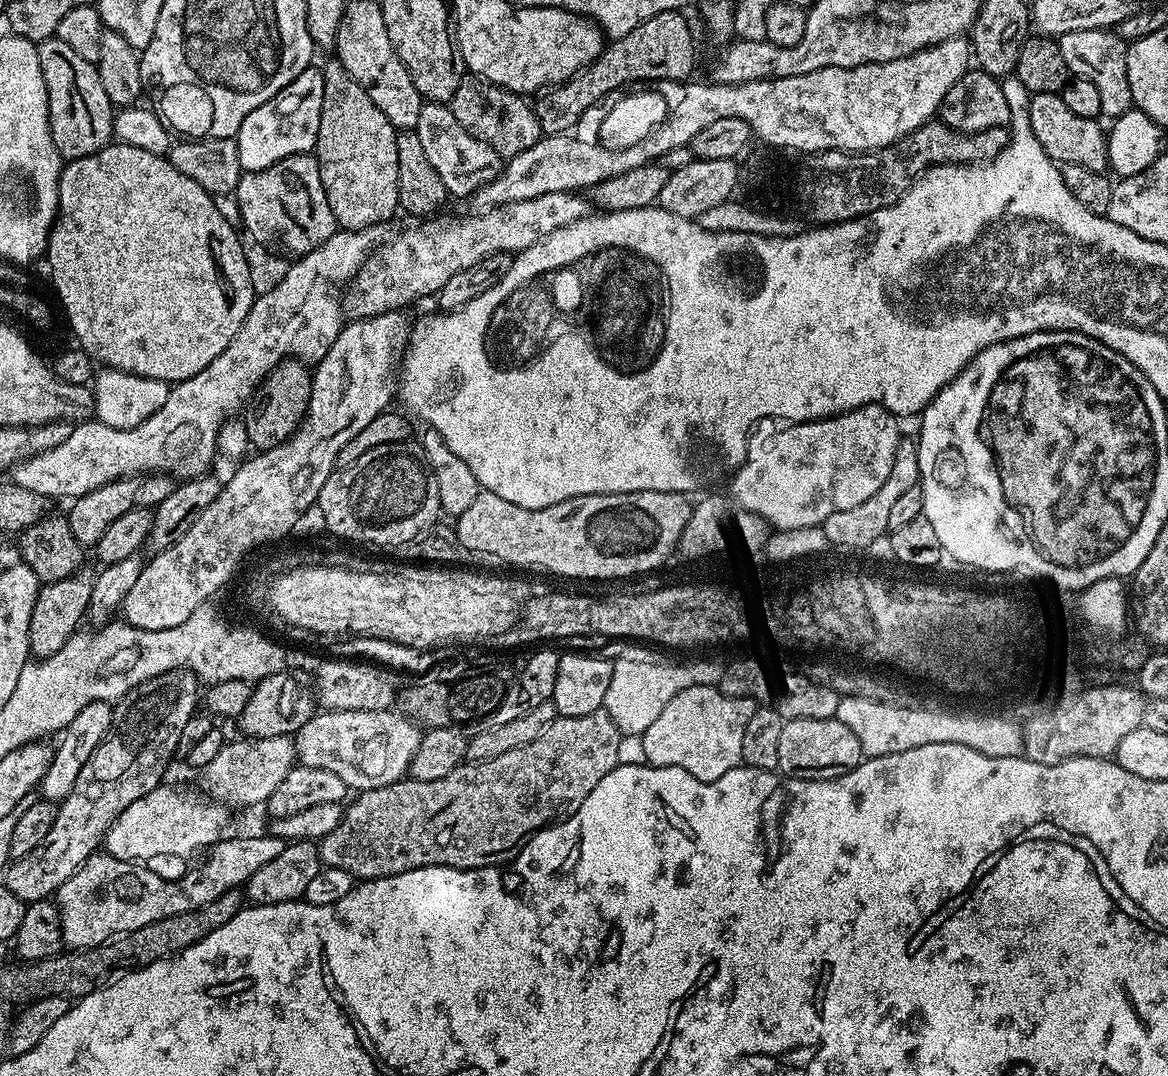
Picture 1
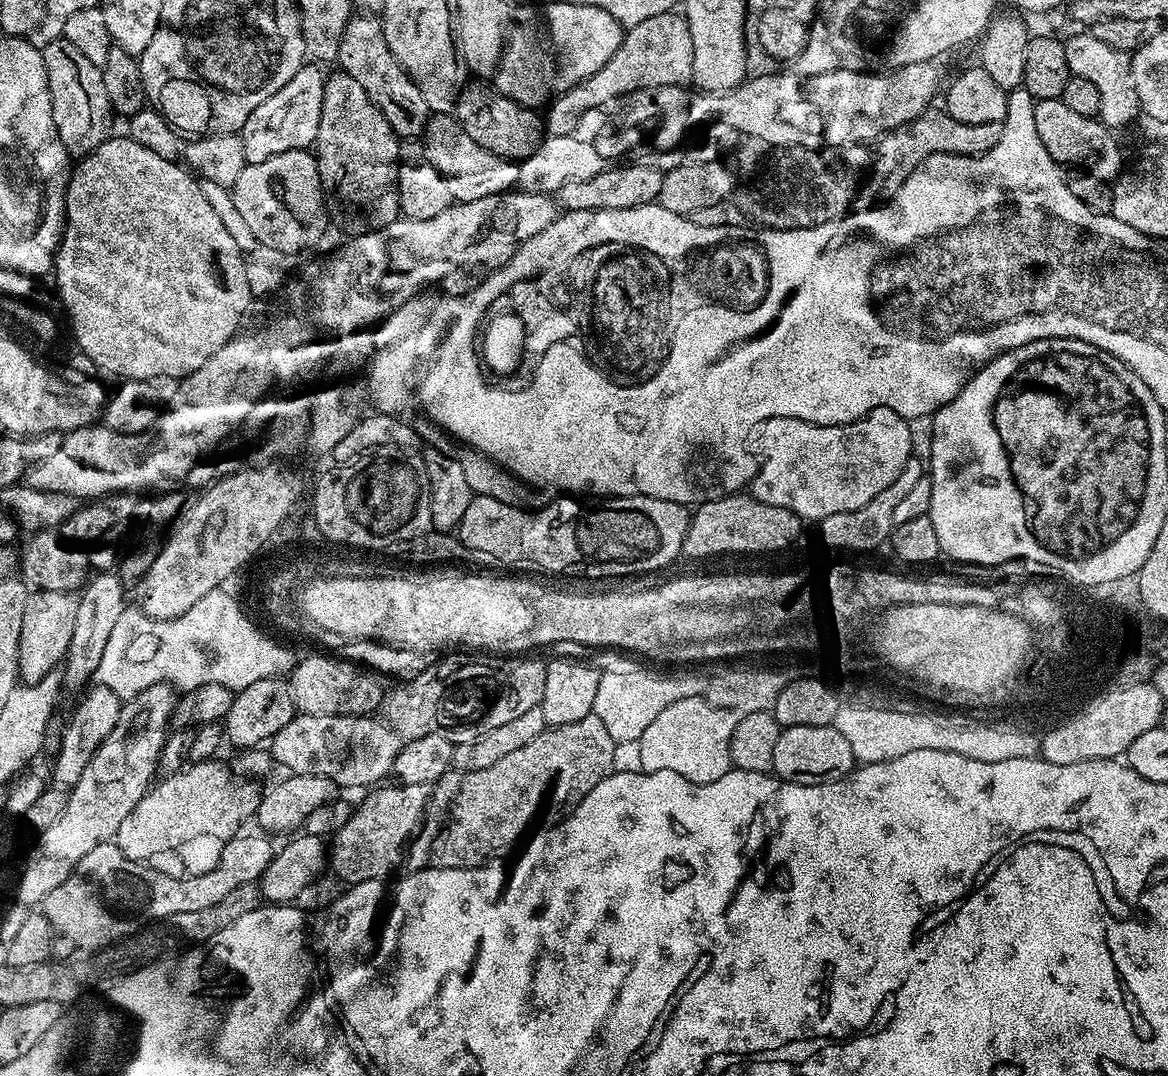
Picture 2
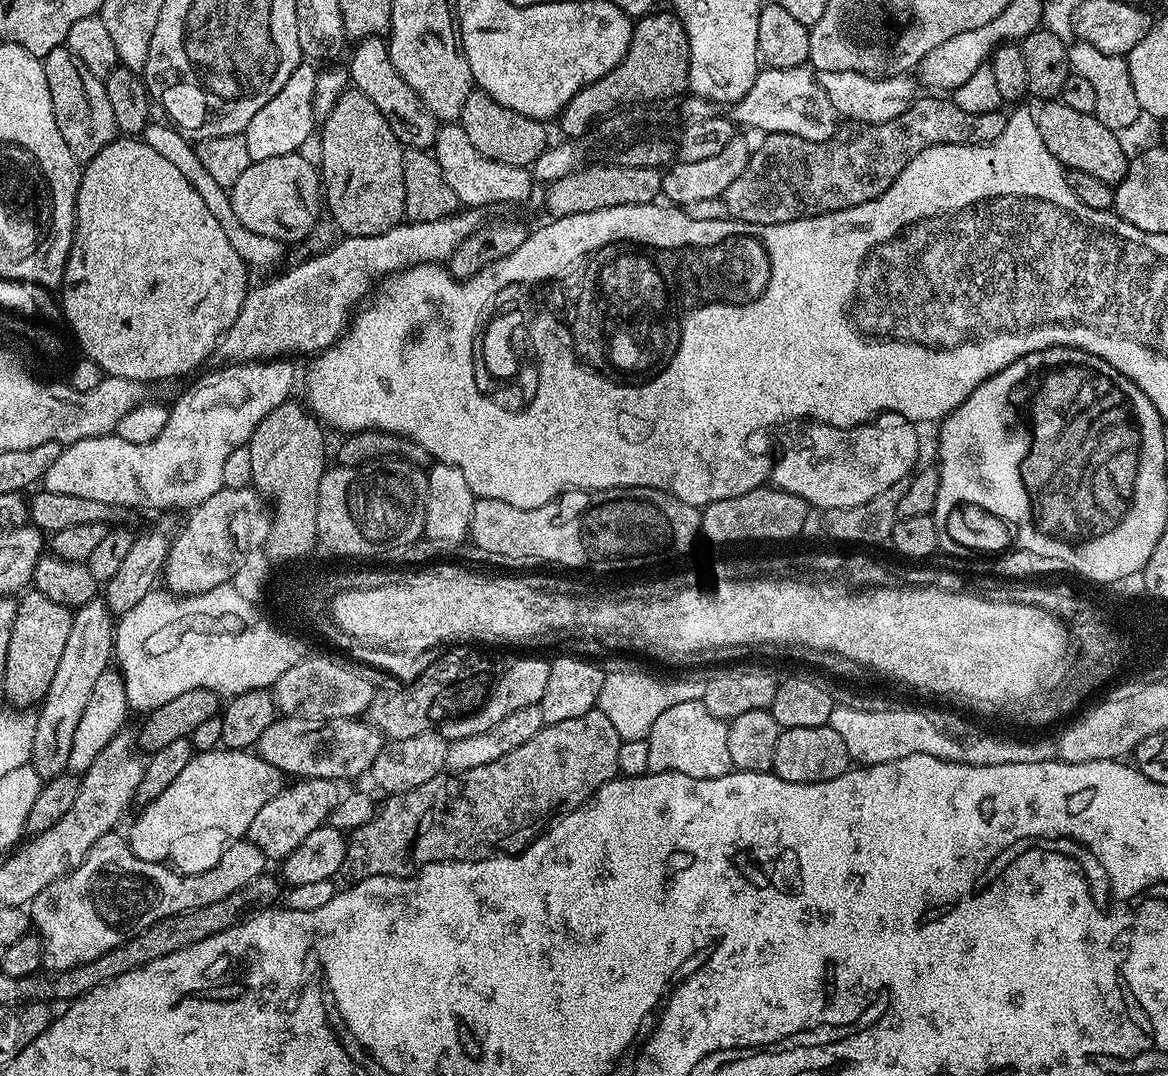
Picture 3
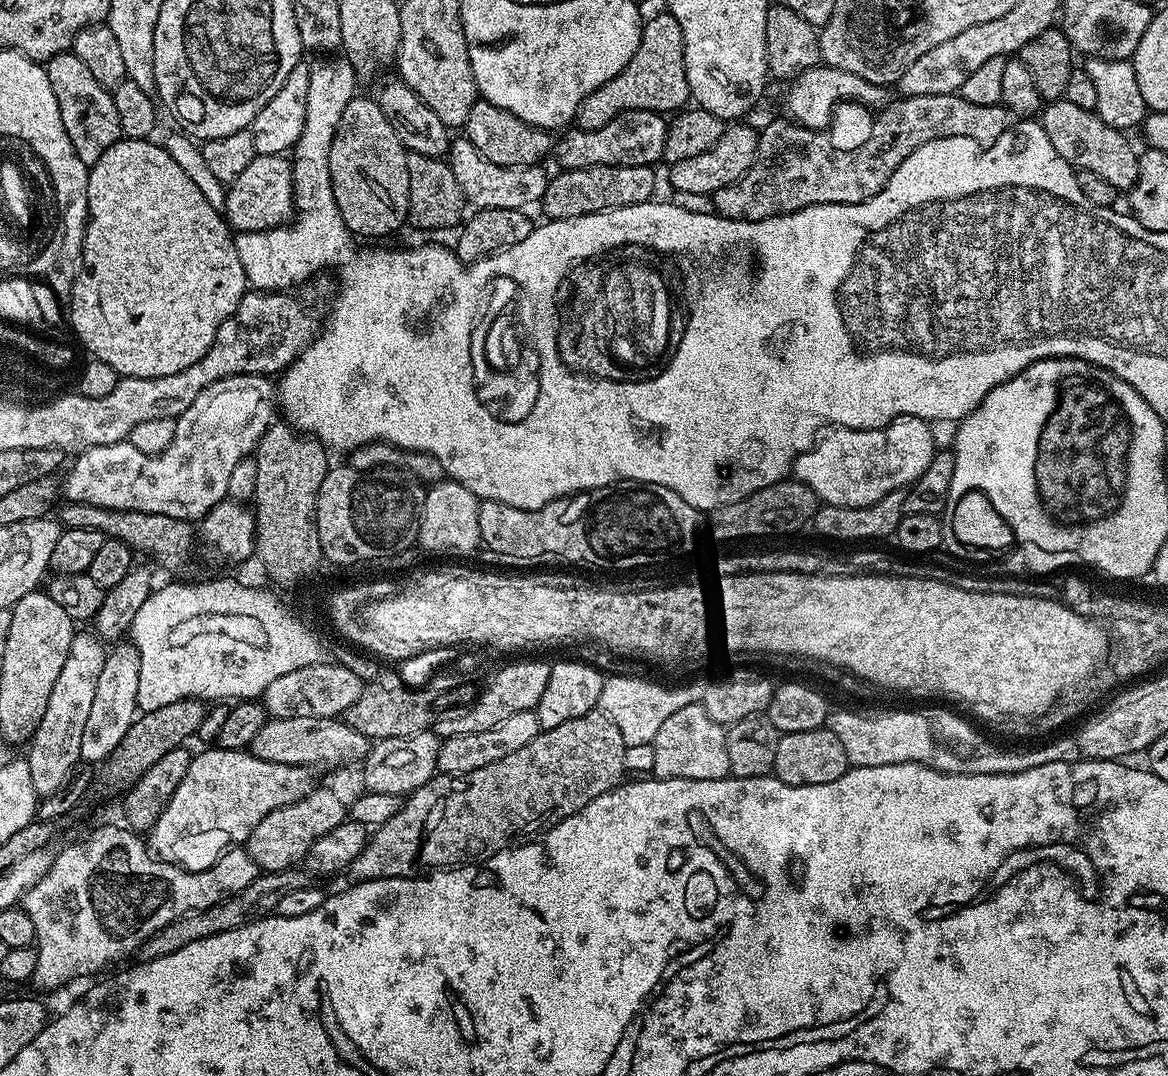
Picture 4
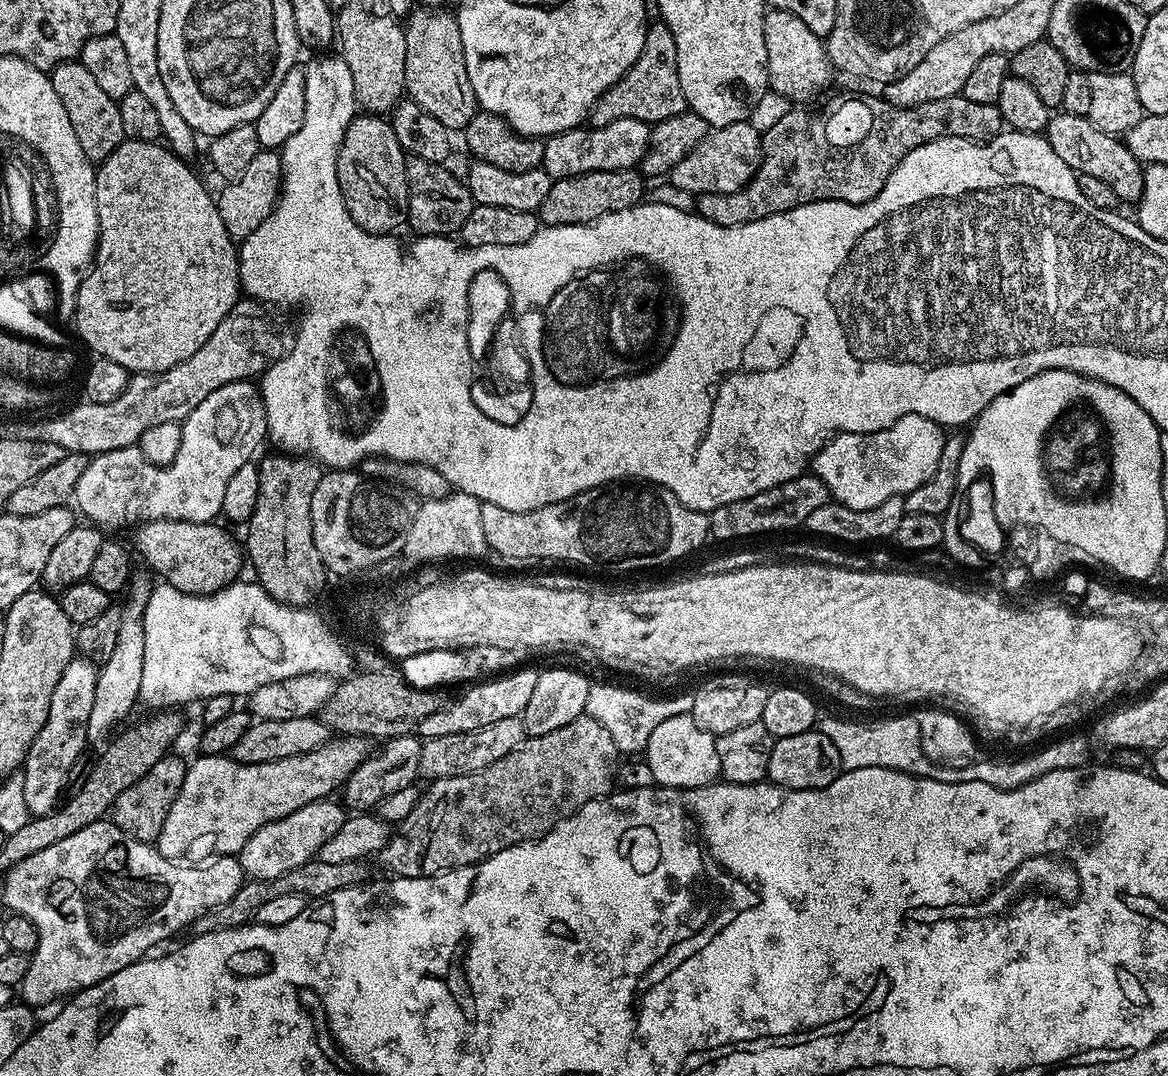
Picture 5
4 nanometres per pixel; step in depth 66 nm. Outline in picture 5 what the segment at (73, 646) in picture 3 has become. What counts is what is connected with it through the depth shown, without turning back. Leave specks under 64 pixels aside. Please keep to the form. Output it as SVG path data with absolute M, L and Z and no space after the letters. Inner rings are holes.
M76 654L66 670L62 670L62 678L58 678L58 687L50 697L50 714L46 714L46 726L38 730L38 738L34 738L22 765L26 806L32 816L44 816L61 803L66 792L70 766L74 766L77 758L85 755L89 747L88 723L90 710L94 707L97 671L93 661Z

